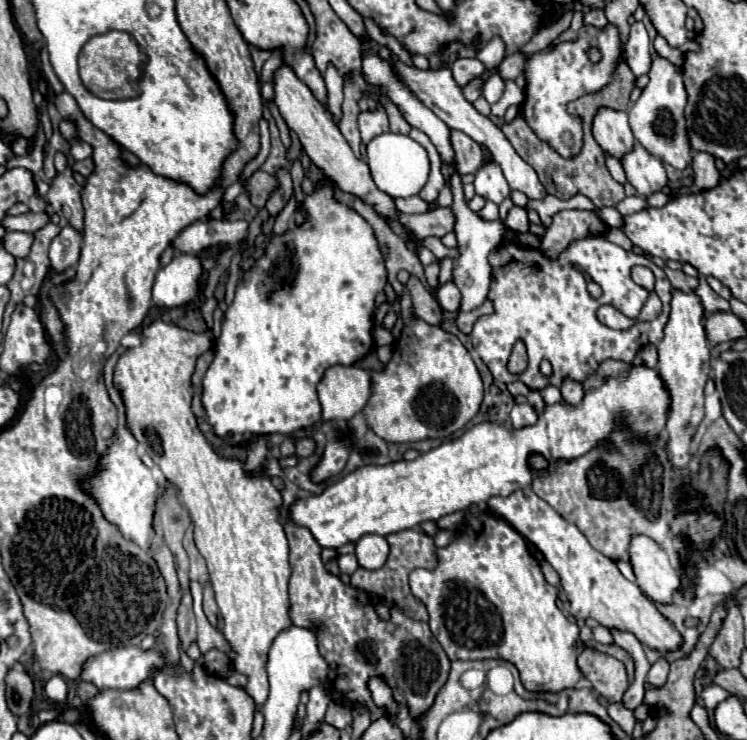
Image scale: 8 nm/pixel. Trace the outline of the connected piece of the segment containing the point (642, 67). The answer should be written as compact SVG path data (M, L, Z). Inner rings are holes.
M632 22L630 38L626 42L626 62L636 76L648 74L650 70L650 40L642 22Z

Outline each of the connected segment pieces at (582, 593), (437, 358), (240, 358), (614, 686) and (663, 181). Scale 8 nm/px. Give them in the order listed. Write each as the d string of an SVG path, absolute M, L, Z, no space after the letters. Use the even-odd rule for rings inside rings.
M516 490L506 498L490 498L488 506L524 538L528 538L552 564L552 568L560 576L560 586L570 600L570 614L574 618L594 618L598 624L606 628L632 632L644 646L658 652L676 652L682 648L684 640L680 632L668 618L660 614L656 604L650 598L646 598L638 584L628 582L610 558L594 550L586 536L574 524L566 522L540 496L532 492L530 498L530 490Z
M408 292L400 300L400 318L404 328L392 346L392 358L380 374L370 378L372 396L362 410L364 420L372 432L388 442L448 438L476 416L484 396L482 378L454 334L414 316Z
M320 182L314 190L314 194L304 198L304 212L306 212L306 222L302 226L296 226L292 230L288 230L282 236L270 236L266 254L252 266L252 270L244 272L244 278L240 280L238 288L236 288L236 296L234 302L228 306L228 312L224 314L224 322L222 322L222 334L214 344L214 362L210 364L202 384L204 384L204 394L202 394L202 404L208 412L208 422L214 426L214 432L224 438L230 444L244 444L246 440L252 438L252 434L294 434L296 430L308 428L312 424L316 424L322 418L322 408L318 402L318 394L316 394L316 386L324 374L326 368L342 364L342 366L350 366L354 364L358 358L362 358L364 354L368 354L374 346L372 342L372 314L374 314L374 298L378 292L384 290L386 286L386 268L384 268L384 258L380 254L378 242L374 238L372 228L366 224L366 220L362 216L358 216L352 208L342 206L340 202L334 200L332 194L332 186L330 182ZM226 434L234 434L230 440L226 438Z
M586 648L578 658L578 666L582 674L594 684L594 690L608 702L612 702L612 692L626 692L628 688L624 664L610 654Z
M636 144L634 150L622 158L622 166L626 170L628 182L642 196L652 196L668 184L664 164L656 156L648 154L640 144Z

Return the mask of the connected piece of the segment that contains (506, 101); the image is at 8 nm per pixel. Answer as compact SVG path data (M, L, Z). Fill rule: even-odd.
M508 80L505 83L505 90L502 98L492 106L494 116L504 116L506 108L512 105L521 105L525 100L525 89L517 86L514 81Z

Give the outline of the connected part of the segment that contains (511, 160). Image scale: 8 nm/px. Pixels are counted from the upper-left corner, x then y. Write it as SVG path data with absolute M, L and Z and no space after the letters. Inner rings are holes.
M394 58L394 62L396 62L396 70L404 76L404 82L408 84L408 88L412 88L412 92L418 96L420 102L428 104L428 108L432 108L432 112L436 112L436 116L438 116L440 120L444 120L450 128L468 134L472 140L476 140L482 148L486 148L486 150L490 152L490 156L496 160L496 164L500 164L500 168L502 168L502 172L504 172L504 178L506 178L508 186L510 186L512 190L524 192L530 200L542 200L542 198L546 196L546 190L544 190L544 186L540 184L534 168L528 166L528 164L516 154L516 150L514 150L512 144L506 140L506 136L502 134L502 130L500 130L498 126L494 126L494 124L490 122L490 118L486 118L486 116L482 116L482 114L478 114L478 112L474 110L474 106L462 96L458 84L456 84L454 78L452 78L452 72L450 72L448 68L444 68L444 70L426 70L426 72L424 72L424 70L410 68L410 66L402 64L398 58Z

